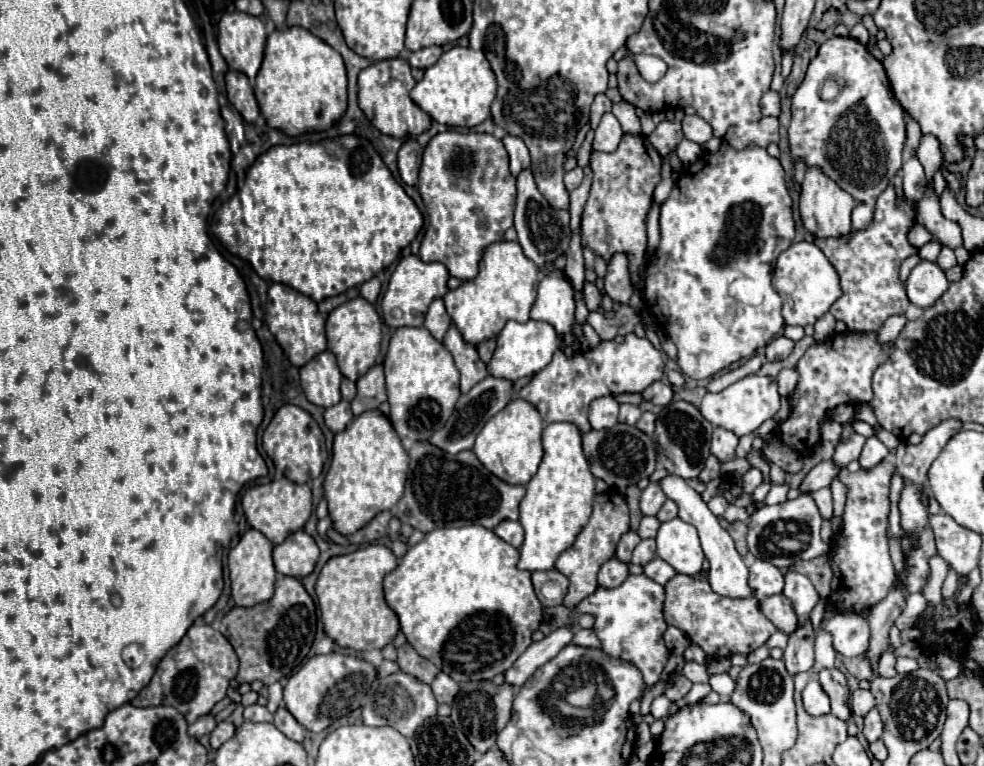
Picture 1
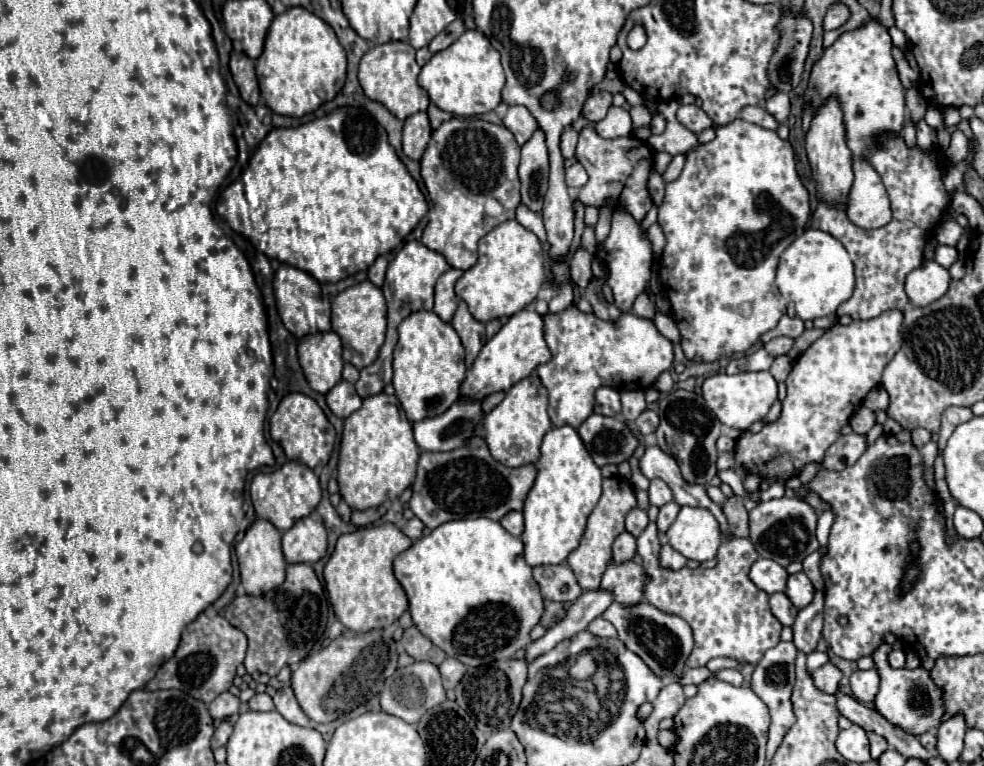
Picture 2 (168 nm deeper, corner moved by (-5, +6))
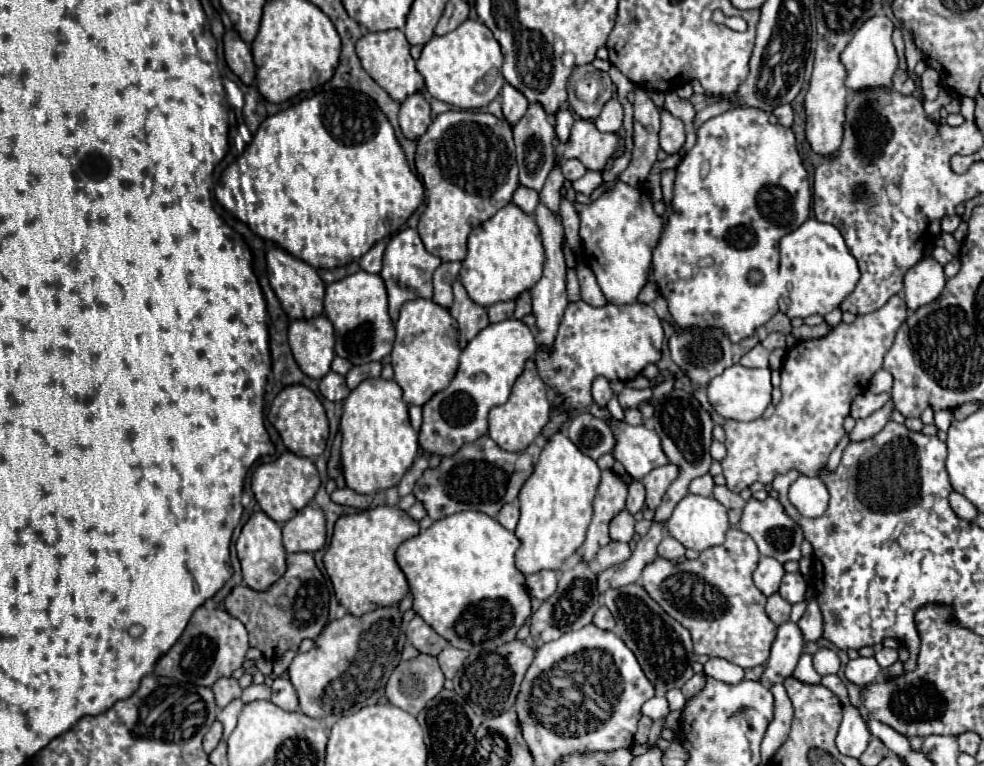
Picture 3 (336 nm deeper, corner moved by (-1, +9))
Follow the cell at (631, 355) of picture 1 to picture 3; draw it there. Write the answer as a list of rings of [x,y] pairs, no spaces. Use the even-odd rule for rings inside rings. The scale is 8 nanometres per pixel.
[[[585,301],[569,303],[559,325],[557,339],[551,351],[537,351],[537,367],[549,389],[565,397],[569,411],[585,411],[591,403],[591,383],[603,375],[609,381],[629,381],[637,377],[645,365],[657,363],[661,357],[663,327],[655,309],[645,303],[629,305],[603,305],[591,307]]]

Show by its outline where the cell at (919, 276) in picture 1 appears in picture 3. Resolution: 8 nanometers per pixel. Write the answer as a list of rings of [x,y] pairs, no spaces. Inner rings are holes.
[[[925,257],[905,275],[905,303],[911,311],[931,303],[945,287],[945,273],[935,259]]]

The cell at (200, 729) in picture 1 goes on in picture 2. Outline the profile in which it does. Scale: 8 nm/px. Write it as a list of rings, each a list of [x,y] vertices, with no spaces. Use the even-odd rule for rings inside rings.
[[[223,692],[219,694],[219,698],[215,698],[211,704],[209,704],[209,714],[213,720],[223,720],[227,716],[233,716],[239,712],[239,698],[229,694],[229,692]]]

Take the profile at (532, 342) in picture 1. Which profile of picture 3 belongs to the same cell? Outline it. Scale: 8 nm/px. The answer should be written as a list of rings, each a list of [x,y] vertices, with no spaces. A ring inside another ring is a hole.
[[[507,319],[485,327],[461,351],[459,369],[443,391],[435,393],[423,405],[423,423],[419,429],[419,445],[425,453],[451,457],[465,443],[487,435],[487,415],[493,407],[503,405],[511,393],[515,379],[521,375],[525,361],[537,351],[531,329],[519,319]]]

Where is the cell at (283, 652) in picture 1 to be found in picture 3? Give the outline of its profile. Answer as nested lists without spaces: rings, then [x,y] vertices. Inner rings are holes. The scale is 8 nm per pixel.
[[[289,553],[287,571],[279,581],[267,591],[253,591],[247,585],[237,585],[225,597],[225,609],[247,625],[249,645],[257,647],[267,659],[275,659],[287,649],[297,651],[303,639],[315,639],[323,631],[327,625],[329,589],[311,553]]]

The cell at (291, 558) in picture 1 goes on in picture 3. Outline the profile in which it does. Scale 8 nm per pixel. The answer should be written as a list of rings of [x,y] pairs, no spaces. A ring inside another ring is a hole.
[[[317,505],[303,507],[293,519],[283,523],[283,545],[289,553],[315,553],[325,545],[325,515]]]

